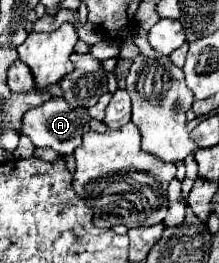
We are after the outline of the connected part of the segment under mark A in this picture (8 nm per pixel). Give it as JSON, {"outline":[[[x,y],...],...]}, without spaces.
{"outline":[[[51,98],[47,104],[27,112],[27,118],[23,118],[23,134],[29,136],[37,148],[53,148],[59,154],[73,154],[81,144],[81,136],[89,128],[89,120],[91,116],[85,108],[73,108],[63,98]]]}

